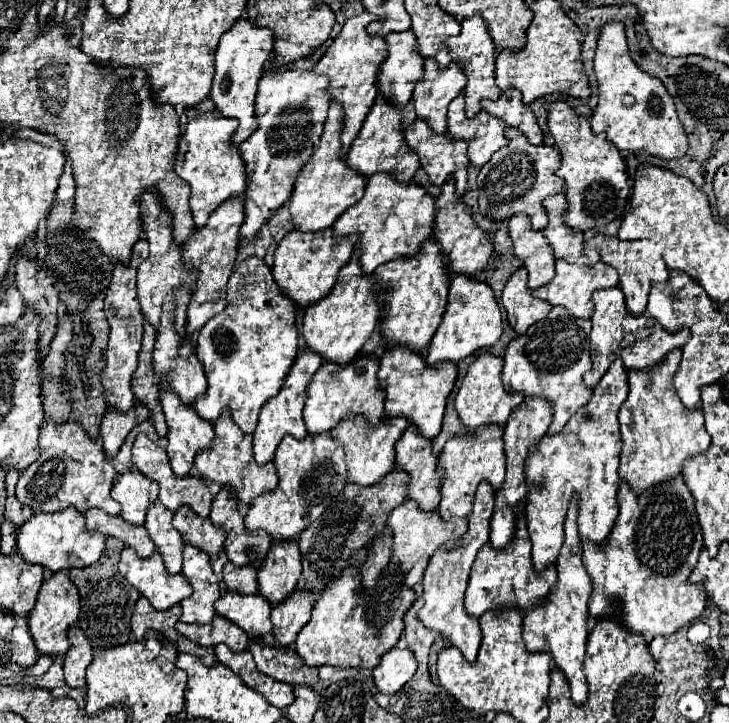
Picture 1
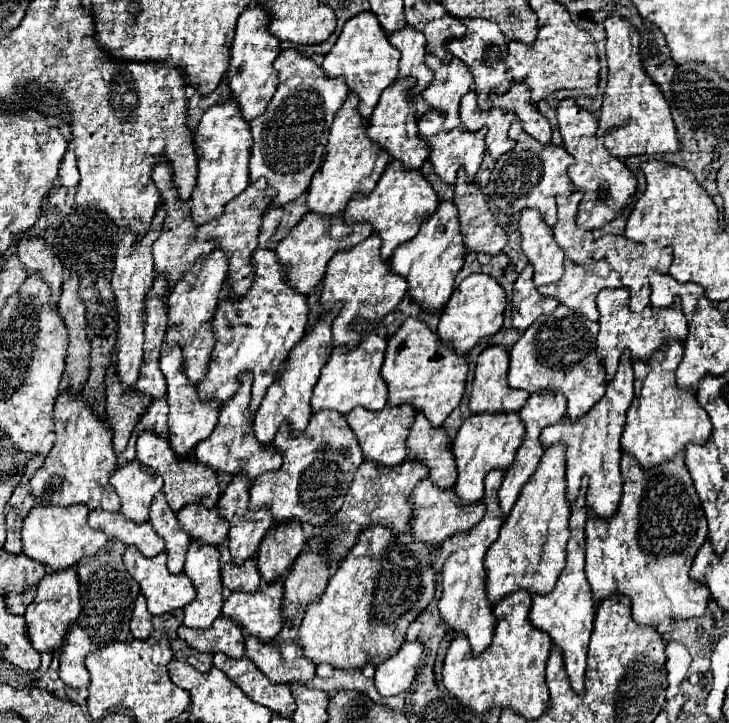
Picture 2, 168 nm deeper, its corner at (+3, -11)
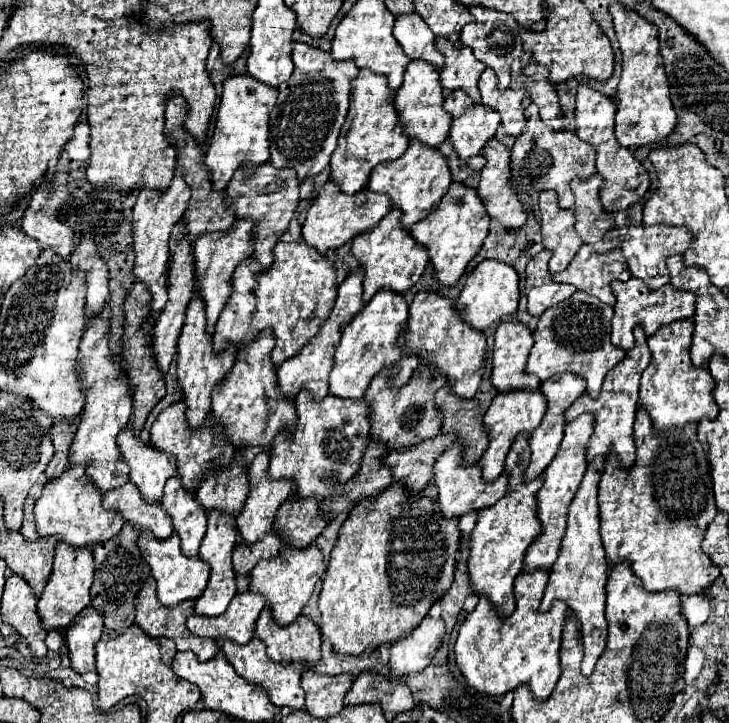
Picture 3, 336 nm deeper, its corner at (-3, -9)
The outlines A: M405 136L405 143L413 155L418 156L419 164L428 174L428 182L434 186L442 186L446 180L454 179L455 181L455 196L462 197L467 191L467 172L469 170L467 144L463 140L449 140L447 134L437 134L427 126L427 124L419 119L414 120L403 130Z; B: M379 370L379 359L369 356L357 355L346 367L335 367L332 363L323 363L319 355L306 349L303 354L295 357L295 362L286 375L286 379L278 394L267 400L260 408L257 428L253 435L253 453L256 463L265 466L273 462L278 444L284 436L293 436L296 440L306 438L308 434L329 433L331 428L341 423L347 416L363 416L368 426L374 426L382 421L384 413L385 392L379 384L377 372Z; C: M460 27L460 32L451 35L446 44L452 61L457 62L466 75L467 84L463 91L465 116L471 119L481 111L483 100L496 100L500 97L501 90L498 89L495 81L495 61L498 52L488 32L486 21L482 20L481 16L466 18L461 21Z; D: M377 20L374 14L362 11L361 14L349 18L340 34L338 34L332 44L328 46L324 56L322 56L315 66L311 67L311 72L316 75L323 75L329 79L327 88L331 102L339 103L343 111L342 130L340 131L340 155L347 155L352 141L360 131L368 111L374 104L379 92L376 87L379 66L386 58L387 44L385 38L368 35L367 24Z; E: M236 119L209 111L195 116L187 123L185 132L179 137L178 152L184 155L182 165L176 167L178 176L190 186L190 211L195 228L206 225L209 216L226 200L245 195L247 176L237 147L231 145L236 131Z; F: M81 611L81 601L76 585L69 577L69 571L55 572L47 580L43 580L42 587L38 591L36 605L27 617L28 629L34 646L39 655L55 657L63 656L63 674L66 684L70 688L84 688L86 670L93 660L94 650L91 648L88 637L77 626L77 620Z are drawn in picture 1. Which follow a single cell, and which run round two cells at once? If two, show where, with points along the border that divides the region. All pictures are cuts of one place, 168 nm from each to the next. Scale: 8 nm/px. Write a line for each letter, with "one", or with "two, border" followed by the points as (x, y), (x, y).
A: one
B: two, border (323, 363), (313, 374), (306, 389), (302, 418), (303, 424), (309, 433)
C: one
D: one
E: one
F: two, border (75, 624), (72, 624), (66, 632), (68, 648), (65, 655)

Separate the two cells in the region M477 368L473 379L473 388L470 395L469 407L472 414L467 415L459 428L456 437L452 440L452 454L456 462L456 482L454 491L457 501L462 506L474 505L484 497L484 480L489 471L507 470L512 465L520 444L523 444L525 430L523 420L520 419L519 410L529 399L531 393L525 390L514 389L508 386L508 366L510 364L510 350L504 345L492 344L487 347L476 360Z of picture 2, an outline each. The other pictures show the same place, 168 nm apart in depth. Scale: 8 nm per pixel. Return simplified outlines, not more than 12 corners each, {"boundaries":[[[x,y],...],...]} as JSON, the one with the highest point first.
{"boundaries":[[[510,350],[476,360],[472,414],[516,411],[531,393],[508,386]],[[519,412],[467,415],[452,440],[462,506],[484,497],[525,436]]]}

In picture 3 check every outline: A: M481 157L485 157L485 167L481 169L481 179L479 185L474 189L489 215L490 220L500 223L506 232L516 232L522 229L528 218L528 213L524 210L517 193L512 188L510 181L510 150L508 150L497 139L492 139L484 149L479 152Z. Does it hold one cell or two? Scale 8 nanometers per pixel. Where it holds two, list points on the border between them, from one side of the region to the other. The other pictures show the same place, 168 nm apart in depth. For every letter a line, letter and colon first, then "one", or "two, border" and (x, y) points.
A: one

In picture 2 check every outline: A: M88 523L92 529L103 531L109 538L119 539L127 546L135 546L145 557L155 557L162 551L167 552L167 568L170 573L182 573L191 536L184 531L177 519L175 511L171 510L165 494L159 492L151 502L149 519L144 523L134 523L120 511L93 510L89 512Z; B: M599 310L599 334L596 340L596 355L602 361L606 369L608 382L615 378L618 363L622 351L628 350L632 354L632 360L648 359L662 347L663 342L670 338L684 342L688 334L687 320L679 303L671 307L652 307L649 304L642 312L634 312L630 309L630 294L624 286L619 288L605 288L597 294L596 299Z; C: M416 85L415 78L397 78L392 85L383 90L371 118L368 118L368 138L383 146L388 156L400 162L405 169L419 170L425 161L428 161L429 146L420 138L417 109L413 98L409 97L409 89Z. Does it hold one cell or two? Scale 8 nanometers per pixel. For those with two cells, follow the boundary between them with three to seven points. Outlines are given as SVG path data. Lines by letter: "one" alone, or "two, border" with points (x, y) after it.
A: two, border (148, 519), (152, 528), (163, 540), (164, 550)
B: one
C: one

